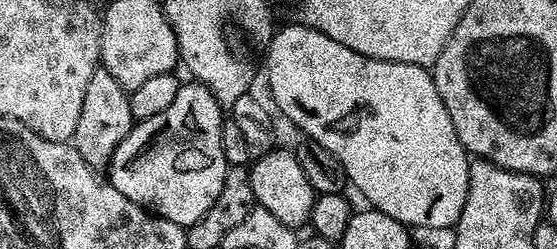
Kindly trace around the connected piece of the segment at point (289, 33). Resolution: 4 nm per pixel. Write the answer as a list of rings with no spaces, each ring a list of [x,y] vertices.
[[[296,24],[296,26],[280,25],[266,43],[267,50],[267,86],[271,89],[270,101],[275,101],[274,109],[284,114],[297,129],[303,133],[310,141],[321,144],[343,165],[343,171],[347,173],[348,183],[356,186],[374,209],[385,212],[385,216],[393,216],[393,220],[403,223],[408,228],[424,226],[427,230],[447,230],[450,231],[458,222],[461,216],[461,208],[465,208],[467,199],[467,189],[469,188],[469,168],[471,162],[466,150],[463,149],[461,140],[457,140],[457,132],[453,128],[453,120],[449,120],[449,112],[445,104],[441,104],[441,96],[435,87],[435,80],[432,71],[425,66],[418,66],[412,62],[386,62],[376,58],[366,58],[361,56],[361,52],[353,52],[353,48],[345,48],[345,44],[337,44],[329,36],[325,36],[319,30],[314,30],[311,26]]]

